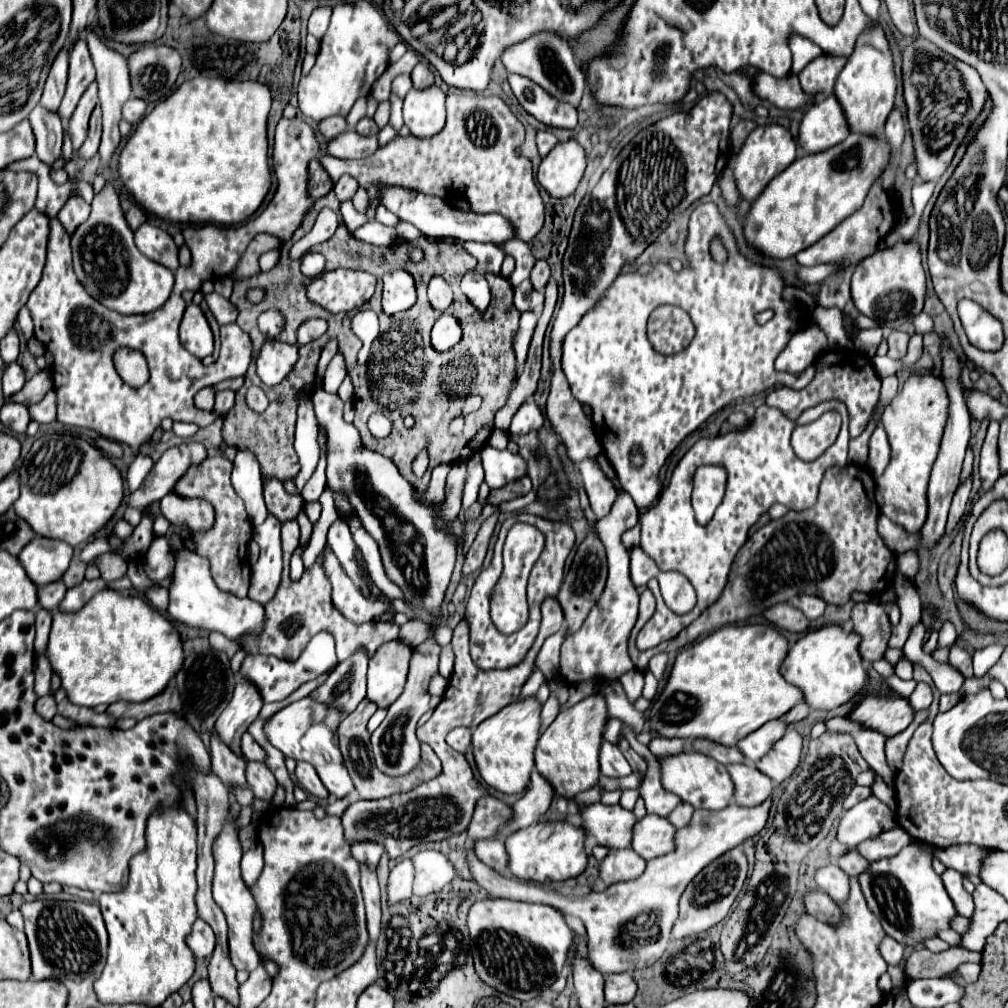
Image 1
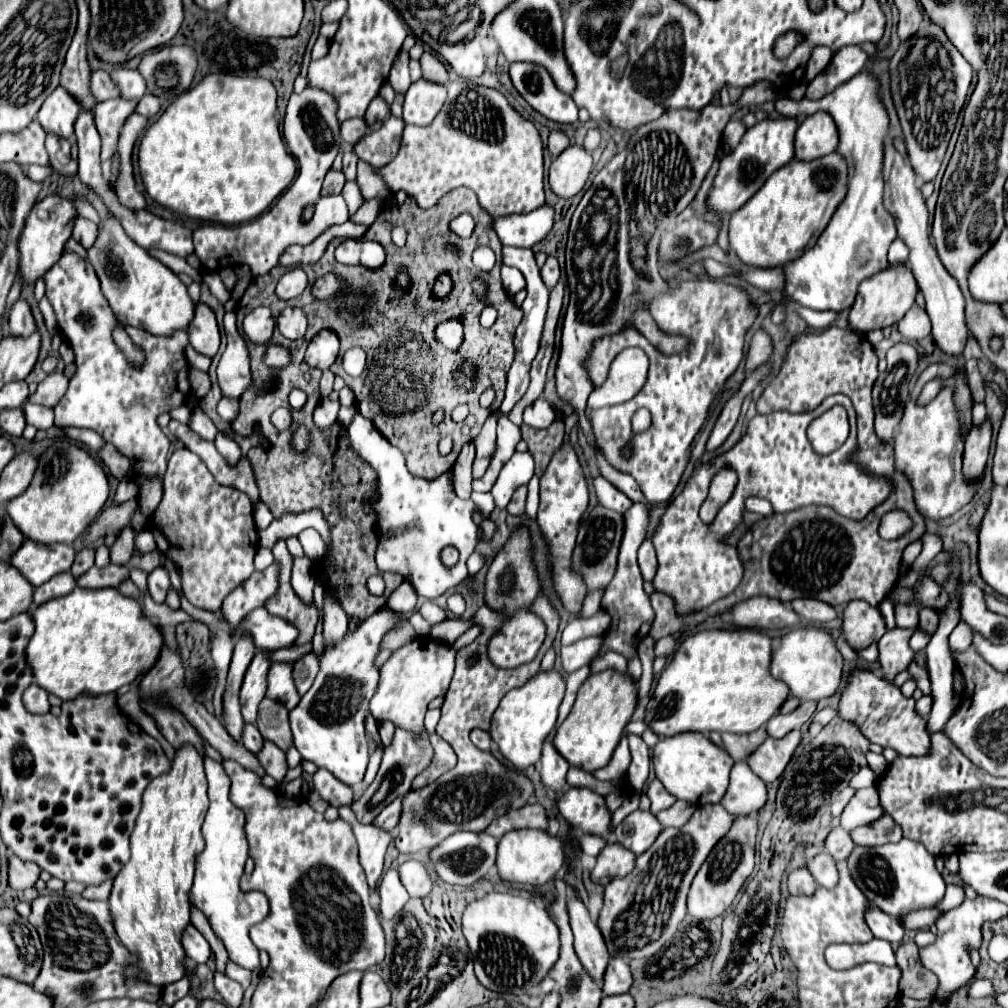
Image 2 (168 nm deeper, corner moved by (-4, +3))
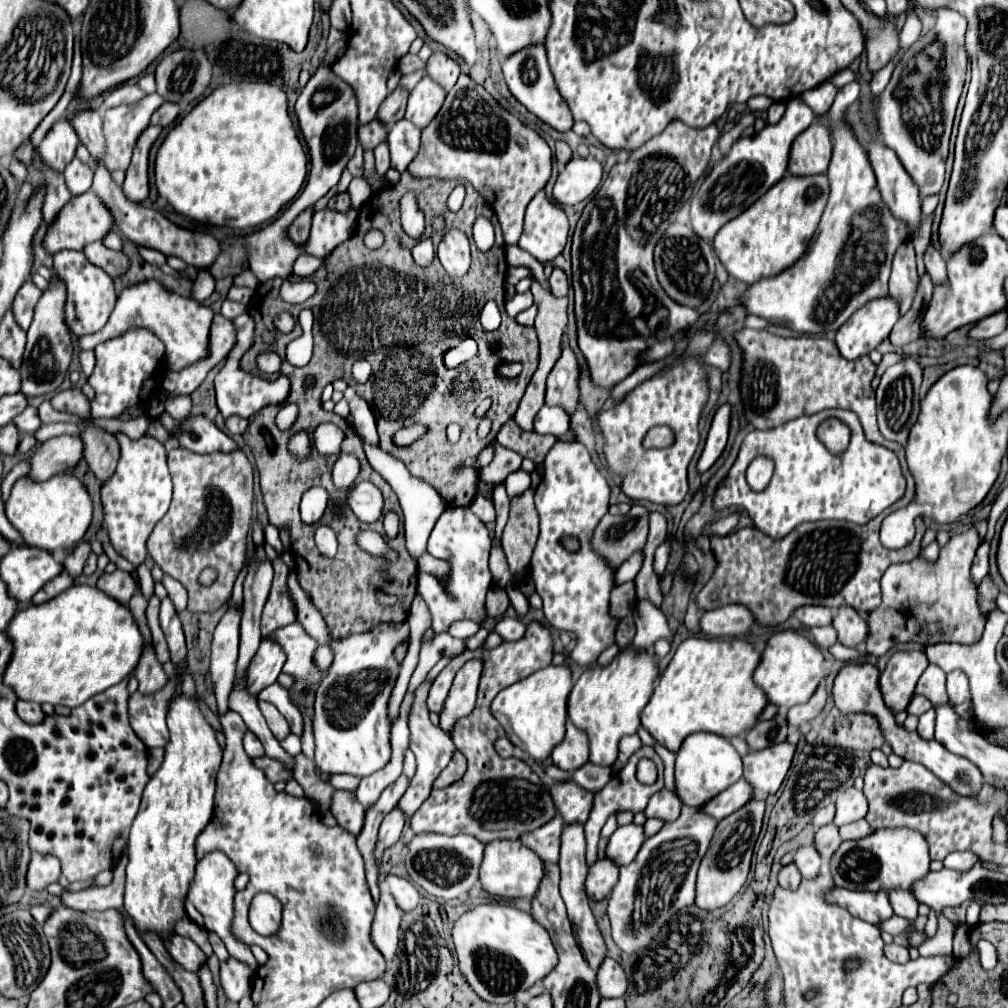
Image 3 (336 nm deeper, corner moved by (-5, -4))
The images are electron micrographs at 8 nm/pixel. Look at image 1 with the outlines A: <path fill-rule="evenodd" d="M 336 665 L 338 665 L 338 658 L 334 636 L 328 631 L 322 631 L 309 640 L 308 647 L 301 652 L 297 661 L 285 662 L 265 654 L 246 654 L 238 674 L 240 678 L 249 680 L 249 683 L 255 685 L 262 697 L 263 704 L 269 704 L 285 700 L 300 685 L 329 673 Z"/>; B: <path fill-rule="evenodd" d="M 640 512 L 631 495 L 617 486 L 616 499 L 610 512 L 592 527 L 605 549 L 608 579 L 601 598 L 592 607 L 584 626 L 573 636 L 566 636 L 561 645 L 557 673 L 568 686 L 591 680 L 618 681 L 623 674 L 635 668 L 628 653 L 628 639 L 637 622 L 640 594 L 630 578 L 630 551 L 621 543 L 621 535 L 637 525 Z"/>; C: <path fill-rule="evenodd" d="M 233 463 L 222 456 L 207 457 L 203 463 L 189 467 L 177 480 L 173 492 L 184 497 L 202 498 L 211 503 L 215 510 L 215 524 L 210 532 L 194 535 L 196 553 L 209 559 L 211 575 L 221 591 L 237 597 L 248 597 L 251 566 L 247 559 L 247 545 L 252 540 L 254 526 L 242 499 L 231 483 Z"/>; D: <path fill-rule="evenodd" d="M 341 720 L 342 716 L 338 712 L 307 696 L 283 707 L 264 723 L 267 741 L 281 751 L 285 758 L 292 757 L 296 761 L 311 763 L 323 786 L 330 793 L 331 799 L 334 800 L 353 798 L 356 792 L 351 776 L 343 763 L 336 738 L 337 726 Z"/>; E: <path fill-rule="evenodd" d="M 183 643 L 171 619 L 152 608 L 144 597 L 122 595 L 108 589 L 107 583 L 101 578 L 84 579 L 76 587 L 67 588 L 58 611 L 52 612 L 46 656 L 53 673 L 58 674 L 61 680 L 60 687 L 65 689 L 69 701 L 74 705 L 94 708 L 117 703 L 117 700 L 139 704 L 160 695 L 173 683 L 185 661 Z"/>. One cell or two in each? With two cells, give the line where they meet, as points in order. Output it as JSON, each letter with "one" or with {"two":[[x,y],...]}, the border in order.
{"A":"one","B":"one","C":"one","D":"one","E":{"two":[[106,588],[104,587],[99,590],[77,610],[72,612],[58,610]]}}

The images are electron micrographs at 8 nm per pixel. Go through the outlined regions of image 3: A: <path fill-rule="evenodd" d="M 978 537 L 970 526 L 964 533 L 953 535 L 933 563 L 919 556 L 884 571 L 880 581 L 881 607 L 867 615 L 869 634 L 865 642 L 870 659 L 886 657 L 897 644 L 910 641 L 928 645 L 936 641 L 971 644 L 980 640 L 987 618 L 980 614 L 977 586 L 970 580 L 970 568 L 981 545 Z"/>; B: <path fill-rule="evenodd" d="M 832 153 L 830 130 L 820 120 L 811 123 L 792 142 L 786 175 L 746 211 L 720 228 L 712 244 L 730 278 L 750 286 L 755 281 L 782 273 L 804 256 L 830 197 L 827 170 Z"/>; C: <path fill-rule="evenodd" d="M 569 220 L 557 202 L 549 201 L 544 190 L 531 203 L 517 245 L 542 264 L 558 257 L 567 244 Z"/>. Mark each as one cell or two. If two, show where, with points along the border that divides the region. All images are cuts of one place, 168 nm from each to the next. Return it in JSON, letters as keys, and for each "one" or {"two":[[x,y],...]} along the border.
{"A":"one","B":{"two":[[787,172],[796,175],[826,173]]},"C":"one"}

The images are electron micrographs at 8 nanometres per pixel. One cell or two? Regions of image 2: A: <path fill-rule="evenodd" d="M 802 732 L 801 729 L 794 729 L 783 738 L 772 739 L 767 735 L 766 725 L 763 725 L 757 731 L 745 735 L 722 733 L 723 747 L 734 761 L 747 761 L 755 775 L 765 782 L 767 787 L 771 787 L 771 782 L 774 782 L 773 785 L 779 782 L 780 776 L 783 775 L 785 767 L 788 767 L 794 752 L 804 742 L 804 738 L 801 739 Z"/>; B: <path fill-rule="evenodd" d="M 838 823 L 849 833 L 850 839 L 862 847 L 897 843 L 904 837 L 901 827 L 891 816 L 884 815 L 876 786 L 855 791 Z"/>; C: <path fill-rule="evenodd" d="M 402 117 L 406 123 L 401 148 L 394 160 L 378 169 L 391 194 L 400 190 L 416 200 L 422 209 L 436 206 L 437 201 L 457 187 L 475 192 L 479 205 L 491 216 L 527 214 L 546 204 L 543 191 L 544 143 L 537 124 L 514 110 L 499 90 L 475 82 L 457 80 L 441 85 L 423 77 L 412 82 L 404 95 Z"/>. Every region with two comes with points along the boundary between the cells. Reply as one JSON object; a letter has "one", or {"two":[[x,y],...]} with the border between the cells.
{"A":{"two":[[767,736],[756,748],[746,760]]},"B":{"two":[[883,815],[871,823],[854,827],[848,832]]},"C":{"two":[[446,85],[446,97],[432,121],[426,125],[416,125],[413,123],[406,125]]}}

